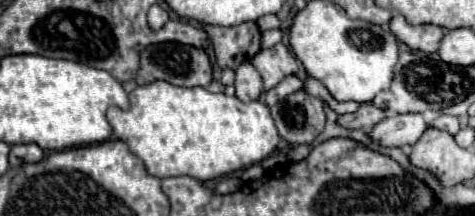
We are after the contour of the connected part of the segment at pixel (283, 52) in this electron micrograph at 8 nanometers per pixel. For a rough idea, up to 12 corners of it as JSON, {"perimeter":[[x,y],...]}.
{"perimeter":[[284,44],[260,50],[250,62],[264,90],[298,72],[298,60]]}

